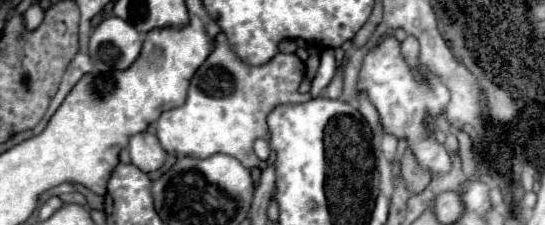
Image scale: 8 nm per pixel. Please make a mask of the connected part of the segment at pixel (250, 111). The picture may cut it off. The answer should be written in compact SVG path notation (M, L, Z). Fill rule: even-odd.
M224 33L216 35L216 49L208 55L208 59L200 65L200 69L194 73L192 81L190 81L190 89L188 89L188 99L182 107L164 111L156 123L158 127L158 139L162 143L162 147L166 149L166 153L174 155L174 157L196 157L196 159L206 159L210 155L216 153L226 153L236 157L244 167L252 169L260 163L260 159L256 157L252 145L258 137L268 139L268 125L266 119L270 115L270 111L274 107L286 105L286 103L304 103L310 99L310 95L300 95L298 93L298 85L302 83L304 77L304 63L298 55L286 55L286 53L278 53L272 61L258 65L258 67L250 67L246 63L242 63L234 51L230 49L230 43L226 39Z

